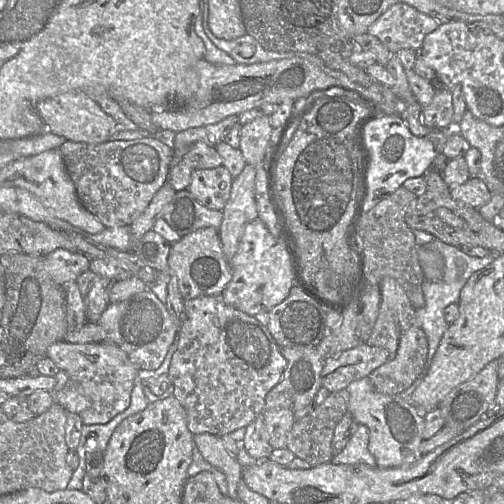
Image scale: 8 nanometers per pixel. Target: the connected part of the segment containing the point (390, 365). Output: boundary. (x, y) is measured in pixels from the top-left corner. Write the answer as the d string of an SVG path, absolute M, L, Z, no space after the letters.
M390 276L380 281L381 302L378 317L366 343L387 350L388 360L368 375L376 391L394 396L409 388L422 373L428 354L428 341L425 332L415 317L403 287Z

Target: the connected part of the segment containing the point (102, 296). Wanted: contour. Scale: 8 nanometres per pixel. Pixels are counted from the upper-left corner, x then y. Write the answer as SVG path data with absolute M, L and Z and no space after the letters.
M91 270L77 278L77 285L85 305L87 322L97 323L109 304L109 292L114 283L115 281Z

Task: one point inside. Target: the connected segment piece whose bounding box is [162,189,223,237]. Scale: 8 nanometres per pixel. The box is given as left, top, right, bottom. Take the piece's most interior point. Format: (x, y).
(184, 213)

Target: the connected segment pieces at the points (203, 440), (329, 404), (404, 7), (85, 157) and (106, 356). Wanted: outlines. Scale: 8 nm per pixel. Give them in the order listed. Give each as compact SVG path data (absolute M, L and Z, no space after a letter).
M202 433L194 436L194 442L204 460L225 474L228 496L238 499L237 487L242 479L243 467L236 457L226 450L222 438L210 433Z
M346 388L330 393L323 403L315 406L309 414L295 420L291 430L287 434L286 448L296 457L308 462L311 466L330 462L333 458L332 440L334 430L348 411L348 401L349 393Z
M399 1L382 14L369 28L369 34L377 37L392 53L401 49L419 51L424 38L433 32L440 23L431 16L424 14L413 6Z
M146 136L130 140L112 140L90 144L66 140L59 148L82 205L106 227L130 225L148 207L155 194L168 180L174 150L172 138Z
M58 341L48 347L46 356L54 361L60 370L64 370L68 374L70 381L79 386L80 392L90 398L91 407L79 414L83 425L105 424L130 405L131 393L139 369L130 361L126 352L117 345L105 341L82 344Z

